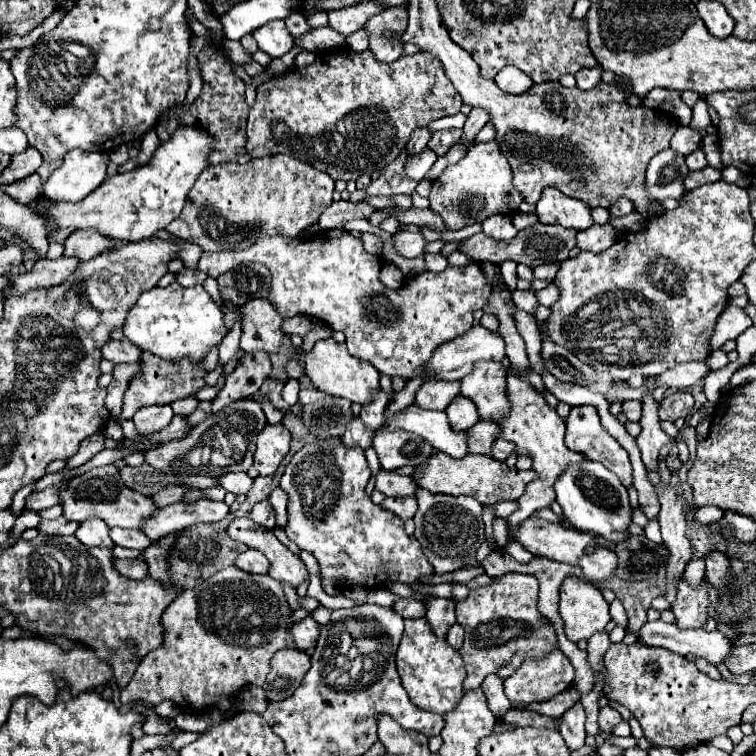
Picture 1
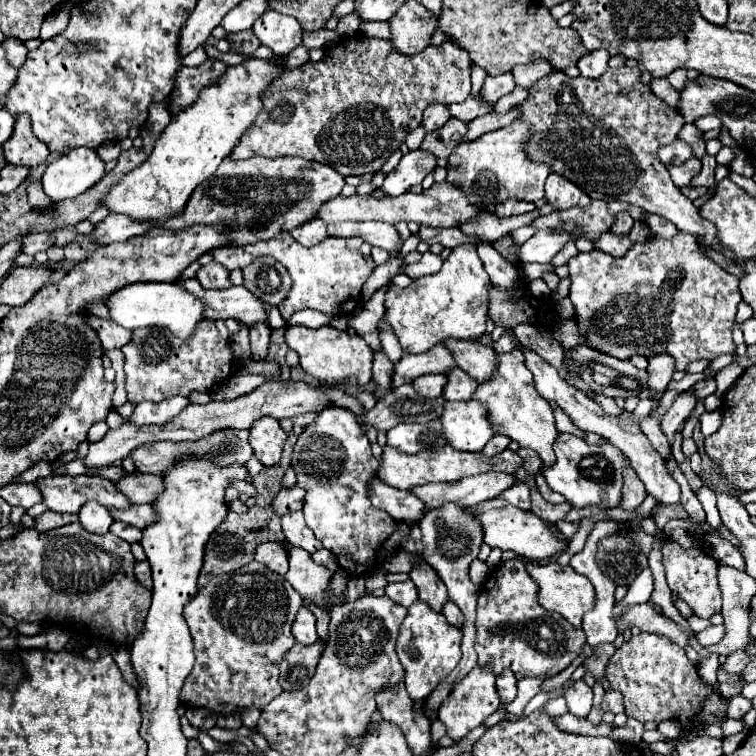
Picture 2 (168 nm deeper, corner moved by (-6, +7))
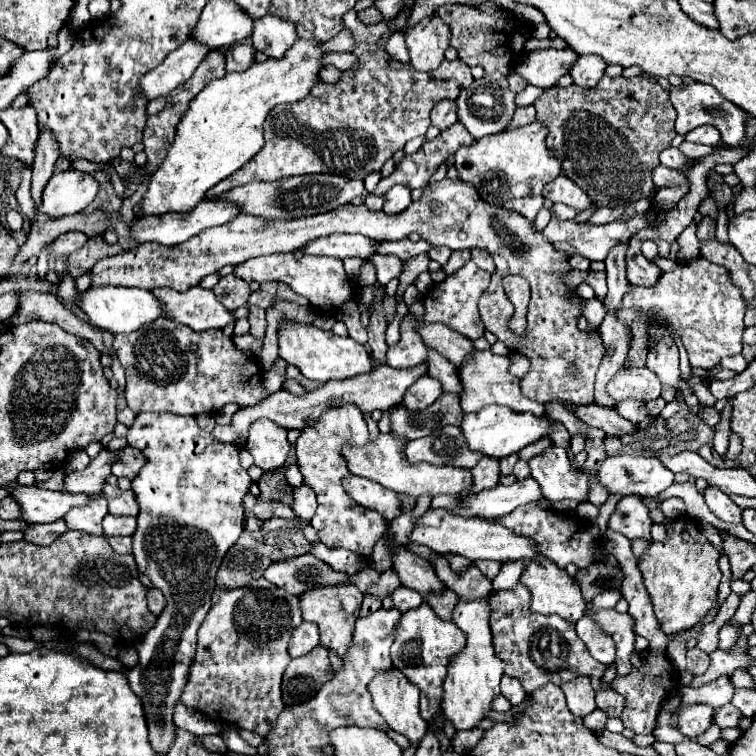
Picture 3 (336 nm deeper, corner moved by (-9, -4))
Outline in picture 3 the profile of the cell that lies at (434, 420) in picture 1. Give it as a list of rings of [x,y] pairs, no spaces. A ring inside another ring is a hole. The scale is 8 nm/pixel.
[[[485,406],[479,412],[465,414],[463,424],[459,426],[467,446],[471,446],[473,452],[481,452],[485,456],[493,458],[505,458],[513,452],[519,452],[523,446],[547,436],[551,432],[551,420],[549,418],[535,418],[531,412],[519,414],[511,412],[505,406]]]

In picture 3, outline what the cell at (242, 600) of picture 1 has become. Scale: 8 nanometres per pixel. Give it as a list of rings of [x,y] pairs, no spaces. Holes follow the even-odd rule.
[[[259,578],[257,584],[251,584],[247,588],[235,588],[231,592],[223,592],[219,602],[211,606],[203,624],[199,626],[195,662],[191,666],[189,680],[183,688],[181,702],[187,708],[193,708],[205,714],[211,722],[221,724],[223,720],[243,730],[257,732],[259,736],[265,738],[269,730],[275,726],[277,716],[285,708],[281,700],[281,678],[287,664],[291,662],[291,656],[287,652],[291,632],[301,622],[303,618],[299,610],[299,598],[293,594],[287,594],[283,588],[277,588],[265,578]]]

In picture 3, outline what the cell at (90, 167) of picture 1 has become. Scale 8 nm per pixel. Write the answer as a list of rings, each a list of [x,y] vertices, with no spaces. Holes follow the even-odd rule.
[[[75,168],[53,174],[43,190],[41,212],[53,218],[83,212],[97,196],[99,182],[89,174]]]

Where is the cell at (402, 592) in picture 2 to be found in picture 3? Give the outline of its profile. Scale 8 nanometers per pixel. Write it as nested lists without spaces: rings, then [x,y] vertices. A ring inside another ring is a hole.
[[[399,586],[393,594],[391,594],[391,600],[393,600],[393,606],[399,610],[399,612],[409,612],[417,606],[423,604],[423,596],[411,588],[405,588],[405,586]]]

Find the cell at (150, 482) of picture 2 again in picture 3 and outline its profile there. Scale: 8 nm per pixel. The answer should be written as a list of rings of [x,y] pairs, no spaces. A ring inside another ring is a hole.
[[[105,484],[103,494],[109,502],[111,514],[115,514],[115,516],[137,516],[139,514],[139,506],[137,506],[133,490],[121,490],[119,486]]]

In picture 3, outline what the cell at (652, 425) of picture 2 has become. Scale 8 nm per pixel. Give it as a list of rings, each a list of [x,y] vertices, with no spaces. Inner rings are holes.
[[[587,404],[587,406],[577,406],[575,416],[583,420],[589,426],[601,428],[607,436],[623,436],[623,434],[635,434],[639,430],[637,424],[629,422],[627,418],[619,416],[615,408],[603,408],[597,404]]]

